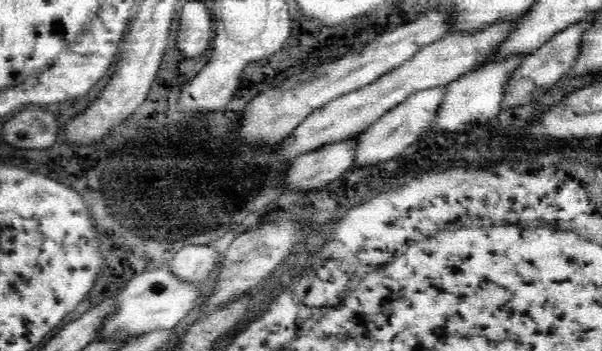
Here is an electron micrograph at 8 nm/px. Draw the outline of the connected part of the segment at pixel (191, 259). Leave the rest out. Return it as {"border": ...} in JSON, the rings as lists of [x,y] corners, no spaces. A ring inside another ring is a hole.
{"border":[[[213,245],[188,246],[174,253],[169,262],[169,273],[188,284],[201,284],[219,264]]]}

